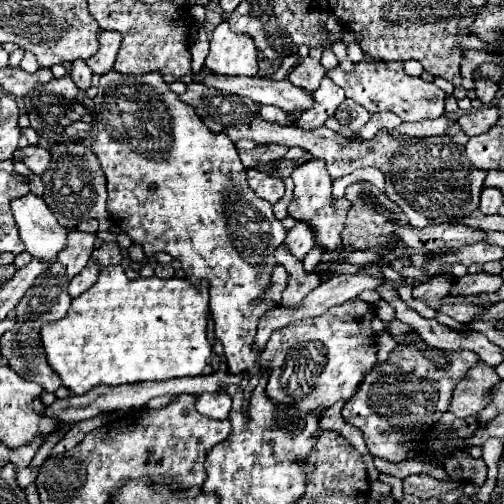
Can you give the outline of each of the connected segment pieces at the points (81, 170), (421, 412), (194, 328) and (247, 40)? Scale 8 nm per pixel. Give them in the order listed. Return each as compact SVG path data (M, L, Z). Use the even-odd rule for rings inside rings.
M58 142L58 148L52 150L52 168L48 168L48 172L42 174L42 182L46 186L44 202L48 204L48 208L52 208L52 212L56 214L56 218L62 222L64 228L72 230L80 220L88 218L96 218L102 230L108 230L112 226L106 208L104 172L90 148L84 148L80 144Z
M402 342L388 354L386 362L376 364L372 372L366 374L358 392L344 404L342 416L348 424L362 430L372 456L390 462L408 458L408 448L402 446L402 442L424 438L440 414L448 410L456 382L480 362L476 352L444 352L444 358L448 364L436 366L414 342Z
M122 266L106 268L98 282L72 300L68 314L58 322L48 322L40 330L42 348L50 368L60 376L72 394L84 394L100 384L120 386L134 382L160 382L170 378L200 376L210 364L210 342L206 338L208 284L190 284L184 278L162 280L158 276L130 280Z
M224 20L214 28L206 66L216 74L256 76L258 48L250 36L232 32L228 20Z

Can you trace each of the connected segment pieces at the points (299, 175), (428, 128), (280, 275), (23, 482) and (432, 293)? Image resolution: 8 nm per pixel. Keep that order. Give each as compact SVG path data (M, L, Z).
M310 158L302 162L298 168L292 172L294 180L294 200L288 206L288 214L294 216L296 220L312 224L312 230L316 232L316 244L322 246L324 250L340 250L340 232L346 222L346 212L350 210L350 202L346 198L336 200L332 196L332 178L326 170L326 164L322 158Z
M440 116L436 120L420 120L420 122L402 122L398 128L392 130L392 136L416 136L416 138L428 138L428 136L444 136L446 130L454 124L454 120Z
M276 264L272 268L272 274L270 274L270 284L268 288L260 294L260 300L272 300L276 306L282 302L282 294L288 286L288 272L282 264Z
M26 466L26 468L22 468L22 470L18 472L18 484L20 484L22 488L26 488L26 486L30 486L30 484L36 482L36 476L38 476L38 468Z
M438 276L438 278L430 278L428 282L424 284L418 284L414 290L412 290L412 296L414 300L420 300L424 304L430 304L430 302L436 302L440 300L442 296L448 294L452 286L452 276Z

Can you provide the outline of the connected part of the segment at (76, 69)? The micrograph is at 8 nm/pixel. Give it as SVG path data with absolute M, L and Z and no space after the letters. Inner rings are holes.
M74 60L72 68L70 68L70 78L74 80L74 84L78 88L90 88L90 78L92 78L92 70L86 66L84 60Z

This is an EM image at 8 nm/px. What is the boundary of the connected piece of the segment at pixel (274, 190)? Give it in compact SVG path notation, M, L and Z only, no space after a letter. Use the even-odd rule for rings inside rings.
M254 170L250 176L252 178L248 178L248 184L264 200L268 200L268 202L274 204L274 202L278 202L284 196L284 182L280 182L276 178L270 178L268 174L262 174L258 170Z

